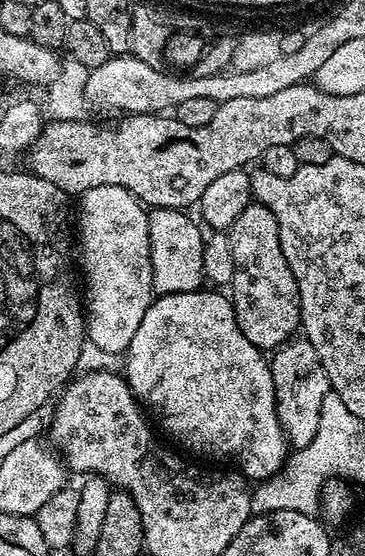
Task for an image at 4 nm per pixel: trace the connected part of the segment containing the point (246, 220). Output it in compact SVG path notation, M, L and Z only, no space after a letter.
M249 203L232 225L230 236L236 264L230 300L242 335L262 351L287 345L301 328L300 296L298 283L286 263L286 255L282 255L278 219L274 219L266 206Z

